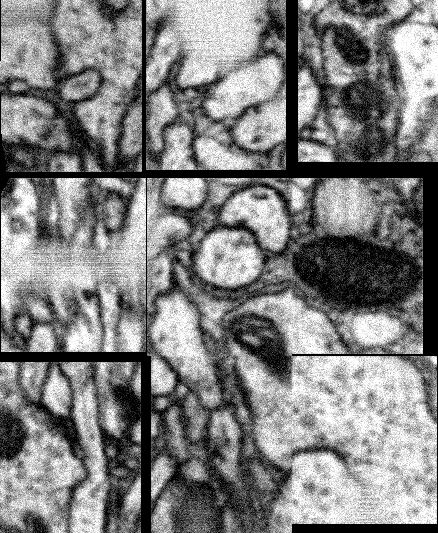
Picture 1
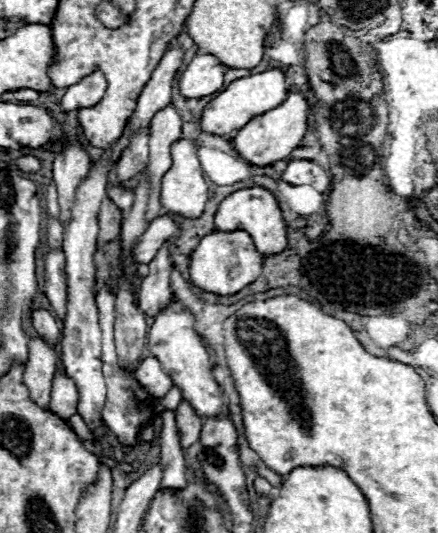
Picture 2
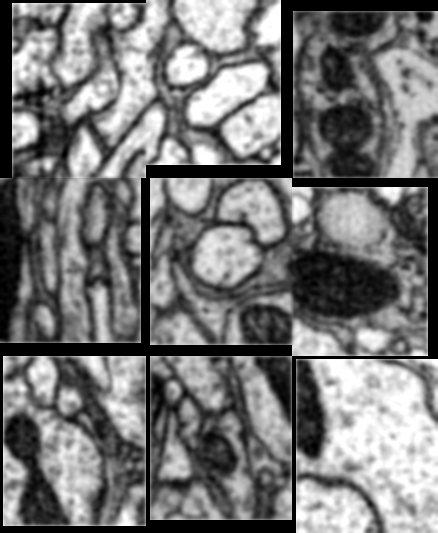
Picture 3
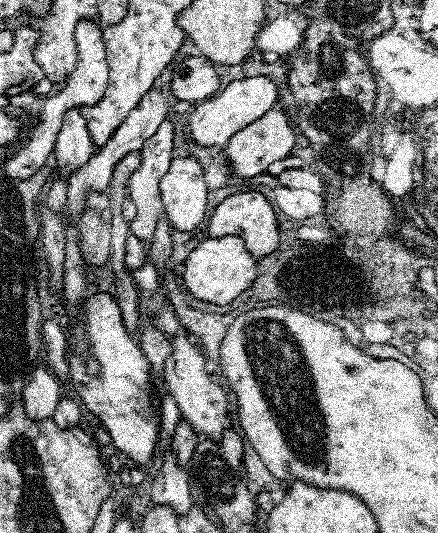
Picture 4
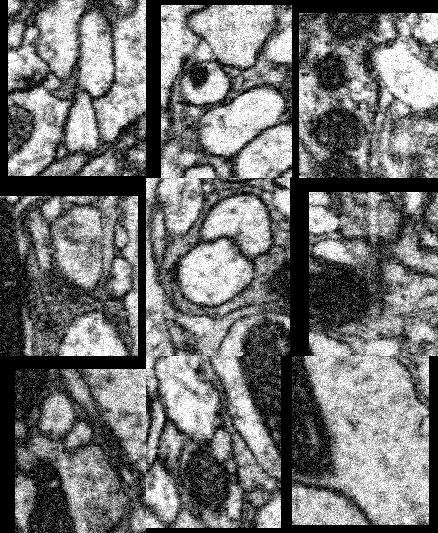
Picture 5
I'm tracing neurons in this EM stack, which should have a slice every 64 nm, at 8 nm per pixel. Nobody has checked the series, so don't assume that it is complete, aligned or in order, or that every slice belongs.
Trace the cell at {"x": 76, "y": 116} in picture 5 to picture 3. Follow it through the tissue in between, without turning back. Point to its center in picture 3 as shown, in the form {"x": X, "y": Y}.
{"x": 83, "y": 158}

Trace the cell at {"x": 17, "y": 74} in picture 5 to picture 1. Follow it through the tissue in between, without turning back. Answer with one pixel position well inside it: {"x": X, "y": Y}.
{"x": 28, "y": 52}

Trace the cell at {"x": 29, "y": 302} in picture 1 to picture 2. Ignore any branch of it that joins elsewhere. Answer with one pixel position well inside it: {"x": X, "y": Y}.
{"x": 44, "y": 323}

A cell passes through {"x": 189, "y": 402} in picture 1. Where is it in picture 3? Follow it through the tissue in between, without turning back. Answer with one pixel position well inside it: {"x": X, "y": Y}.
{"x": 191, "y": 418}

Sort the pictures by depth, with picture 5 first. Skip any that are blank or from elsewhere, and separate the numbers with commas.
5, 4, 3, 2, 1

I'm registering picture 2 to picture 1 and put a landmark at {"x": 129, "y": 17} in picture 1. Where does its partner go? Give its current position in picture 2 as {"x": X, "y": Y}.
{"x": 134, "y": 23}

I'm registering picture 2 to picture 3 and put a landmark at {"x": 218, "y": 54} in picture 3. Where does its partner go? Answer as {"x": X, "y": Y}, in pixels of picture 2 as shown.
{"x": 230, "y": 67}

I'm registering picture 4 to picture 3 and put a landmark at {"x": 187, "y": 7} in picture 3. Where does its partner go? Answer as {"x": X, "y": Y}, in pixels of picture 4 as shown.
{"x": 199, "y": 20}

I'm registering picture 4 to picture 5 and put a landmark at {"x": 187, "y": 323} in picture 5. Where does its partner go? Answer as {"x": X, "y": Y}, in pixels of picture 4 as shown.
{"x": 190, "y": 323}

